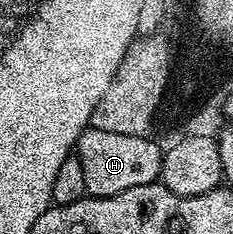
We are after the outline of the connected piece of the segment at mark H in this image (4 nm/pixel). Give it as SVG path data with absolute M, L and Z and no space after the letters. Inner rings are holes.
M102 128L88 129L78 136L74 157L82 164L88 194L93 198L118 196L126 188L157 181L160 176L161 147L156 147L148 136L118 136L118 132L102 132Z

